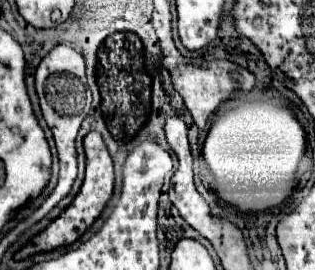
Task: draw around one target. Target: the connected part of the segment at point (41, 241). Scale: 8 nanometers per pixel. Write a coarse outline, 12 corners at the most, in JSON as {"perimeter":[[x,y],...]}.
{"perimeter":[[98,132],[86,134],[78,196],[32,238],[40,252],[86,232],[112,196],[114,164]]}

